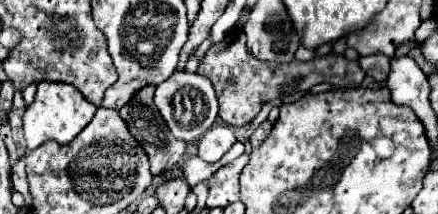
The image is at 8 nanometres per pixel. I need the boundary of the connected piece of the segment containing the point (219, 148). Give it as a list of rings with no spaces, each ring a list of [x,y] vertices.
[[[227,125],[211,127],[199,141],[199,157],[203,161],[219,161],[235,143],[235,135]]]

